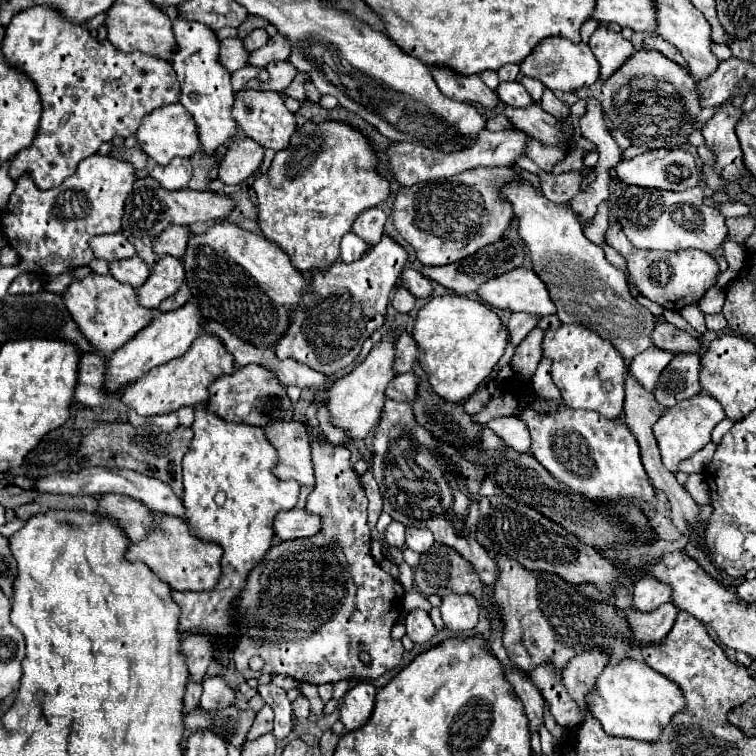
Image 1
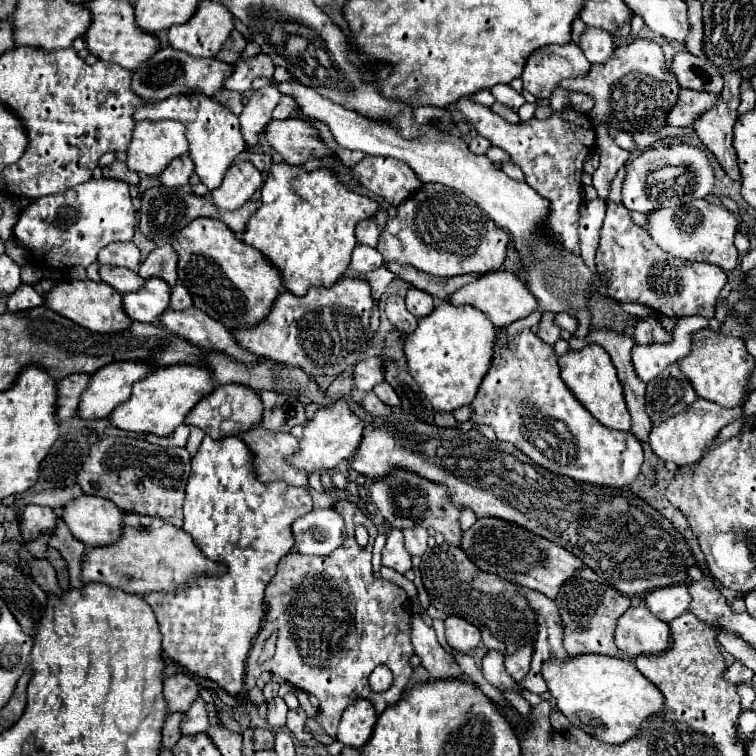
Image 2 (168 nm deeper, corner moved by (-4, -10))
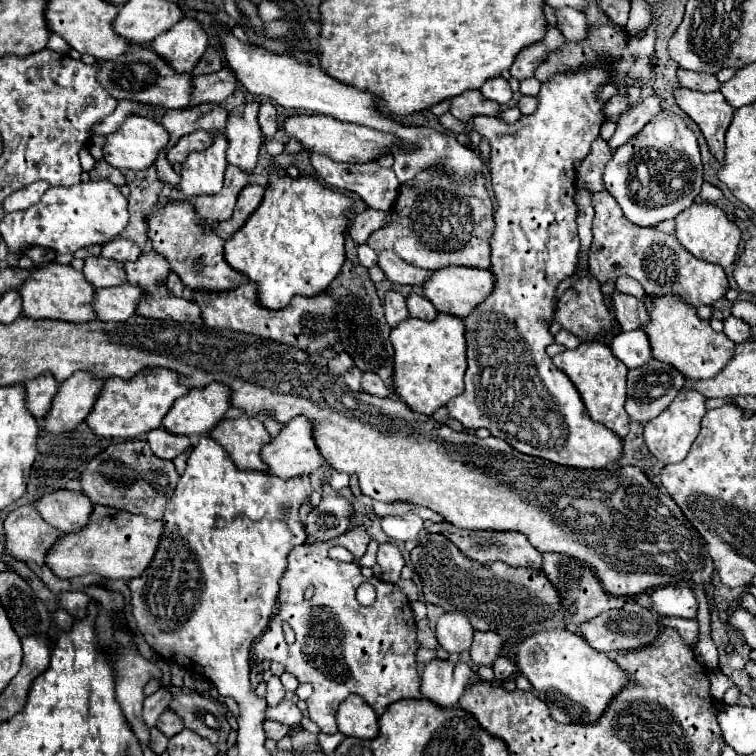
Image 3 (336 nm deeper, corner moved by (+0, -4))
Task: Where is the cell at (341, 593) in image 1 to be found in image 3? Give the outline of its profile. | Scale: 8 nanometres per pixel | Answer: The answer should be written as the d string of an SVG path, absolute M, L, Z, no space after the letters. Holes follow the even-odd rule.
M353 526L347 530L341 538L331 540L329 544L301 544L293 548L287 556L287 570L279 580L279 610L271 618L267 630L261 634L261 638L253 644L253 660L269 660L269 662L279 662L285 666L285 672L293 674L299 684L313 684L313 696L307 702L309 718L321 728L325 734L335 734L335 712L341 700L345 700L349 694L359 694L363 696L369 706L381 716L385 708L397 700L403 698L421 698L421 678L417 674L417 662L415 662L415 652L419 648L417 642L417 628L415 628L415 618L411 612L411 604L407 596L399 590L399 586L391 582L383 582L379 578L365 578L361 574L361 566L357 562L339 562L329 558L329 548L331 546L345 546L351 550L355 560L361 560L367 544L369 544L369 532L365 526ZM371 582L377 590L377 600L373 606L365 608L355 600L355 590L363 584ZM313 588L313 596L305 598L305 590ZM283 622L287 622L293 632L295 632L295 644L285 642L283 634Z

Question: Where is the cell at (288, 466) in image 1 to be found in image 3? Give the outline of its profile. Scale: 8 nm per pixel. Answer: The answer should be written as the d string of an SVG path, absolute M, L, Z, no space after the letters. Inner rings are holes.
M239 418L239 420L221 420L213 432L209 432L233 458L239 470L265 470L261 460L261 448L273 438L257 418Z

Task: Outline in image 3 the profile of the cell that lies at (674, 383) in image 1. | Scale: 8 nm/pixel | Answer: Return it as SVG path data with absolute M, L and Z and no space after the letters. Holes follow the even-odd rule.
M649 360L649 364L629 370L625 410L627 410L631 420L645 424L645 422L653 420L653 418L657 418L675 400L675 396L681 392L683 386L685 386L685 378L683 378L683 374L679 370L675 370L673 366L663 364L659 360Z

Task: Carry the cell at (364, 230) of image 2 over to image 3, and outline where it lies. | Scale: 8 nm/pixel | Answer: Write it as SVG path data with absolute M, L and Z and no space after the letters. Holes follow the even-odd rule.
M367 208L365 212L357 214L355 220L351 222L351 226L349 226L349 236L351 236L357 244L365 244L367 238L369 238L375 230L383 228L385 224L389 224L389 220L391 220L389 212Z

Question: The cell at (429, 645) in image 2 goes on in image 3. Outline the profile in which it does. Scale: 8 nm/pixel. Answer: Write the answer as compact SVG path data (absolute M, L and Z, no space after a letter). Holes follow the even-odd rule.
M435 658L425 664L421 678L421 692L425 698L433 698L443 708L457 706L461 694L475 680L475 672L463 662L451 662Z

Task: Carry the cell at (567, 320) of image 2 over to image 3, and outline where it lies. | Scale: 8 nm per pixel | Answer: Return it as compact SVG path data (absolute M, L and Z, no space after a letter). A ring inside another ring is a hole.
M607 190L593 194L593 206L595 220L593 252L589 254L589 274L599 284L617 280L619 276L631 276L645 288L647 296L661 298L667 294L675 294L693 308L699 308L703 304L713 306L729 290L727 276L719 264L709 264L691 256L689 252L685 252L685 248L681 248L681 244L677 244L675 236L671 234L629 222Z

